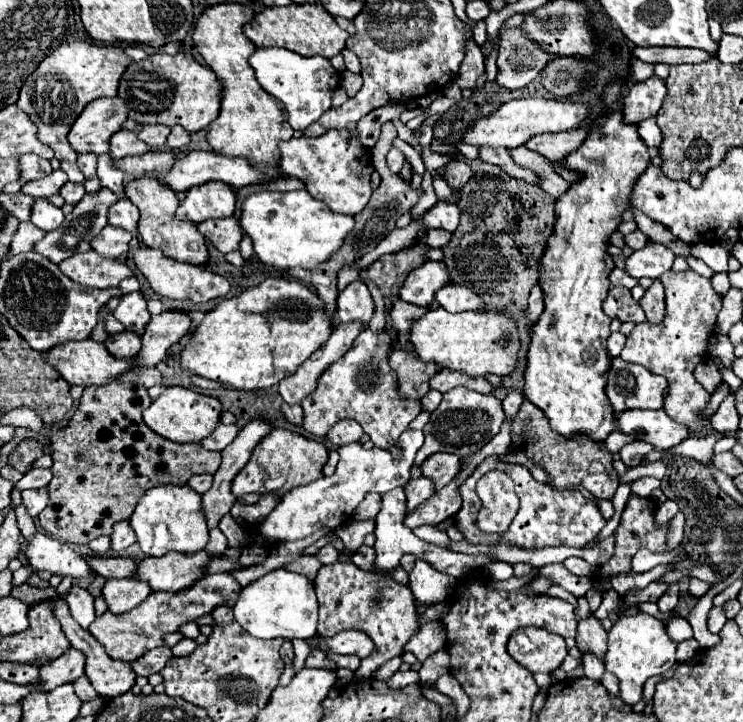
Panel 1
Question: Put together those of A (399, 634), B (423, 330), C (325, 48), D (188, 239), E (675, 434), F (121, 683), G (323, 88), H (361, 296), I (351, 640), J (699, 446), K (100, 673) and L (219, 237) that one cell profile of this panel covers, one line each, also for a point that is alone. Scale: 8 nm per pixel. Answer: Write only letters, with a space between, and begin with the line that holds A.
A
B
C
D
E
F K
G
H
I
J
L

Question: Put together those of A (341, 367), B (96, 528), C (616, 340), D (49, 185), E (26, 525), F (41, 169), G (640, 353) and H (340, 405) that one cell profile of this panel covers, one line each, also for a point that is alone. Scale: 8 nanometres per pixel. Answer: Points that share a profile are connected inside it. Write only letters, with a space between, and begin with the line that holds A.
A H
B
C
D
E
F
G

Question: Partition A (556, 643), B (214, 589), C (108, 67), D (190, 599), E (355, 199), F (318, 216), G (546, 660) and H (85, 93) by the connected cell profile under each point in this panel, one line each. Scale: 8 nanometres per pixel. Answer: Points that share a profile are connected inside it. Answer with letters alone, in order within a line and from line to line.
A G
B D
C H
E
F

